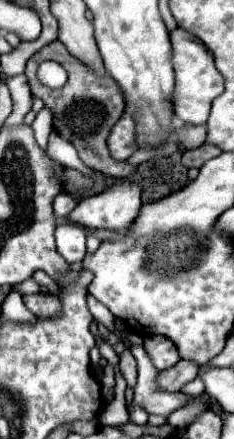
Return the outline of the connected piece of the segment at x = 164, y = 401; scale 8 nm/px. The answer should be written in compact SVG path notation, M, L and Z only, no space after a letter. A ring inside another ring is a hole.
M134 346L132 354L138 362L138 384L134 388L134 400L130 402L130 408L144 408L148 414L160 414L160 416L170 416L176 408L184 406L188 400L186 394L182 392L168 392L162 390L156 380L158 380L158 368L152 364L150 356L142 346Z

